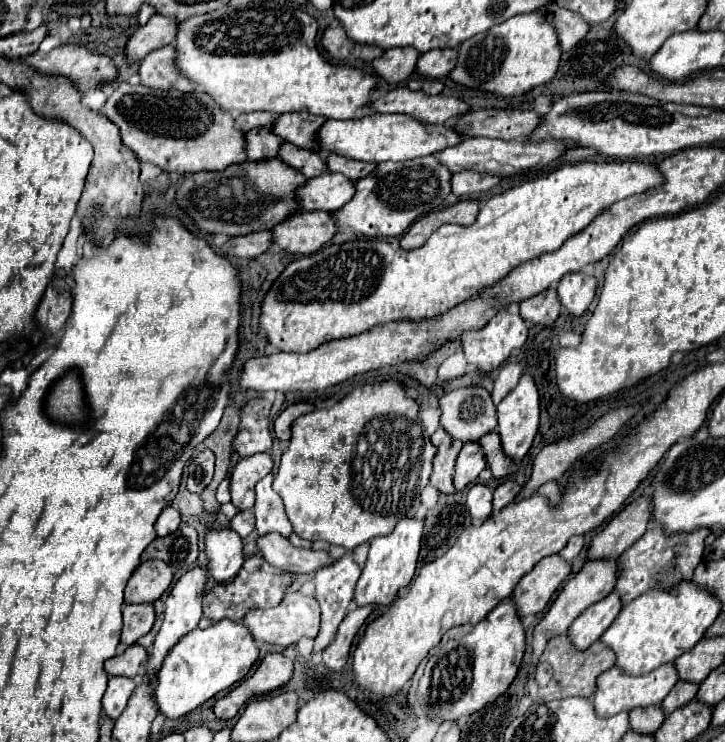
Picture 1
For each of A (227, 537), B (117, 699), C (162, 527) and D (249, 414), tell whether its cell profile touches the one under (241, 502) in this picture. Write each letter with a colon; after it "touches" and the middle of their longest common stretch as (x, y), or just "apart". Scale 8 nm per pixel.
A: apart
B: apart
C: apart
D: touches (255, 454)

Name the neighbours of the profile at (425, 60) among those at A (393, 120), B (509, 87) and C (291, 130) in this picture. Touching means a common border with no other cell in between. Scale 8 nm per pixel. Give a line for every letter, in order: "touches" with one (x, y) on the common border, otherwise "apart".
A: apart
B: touches (455, 61)
C: apart

